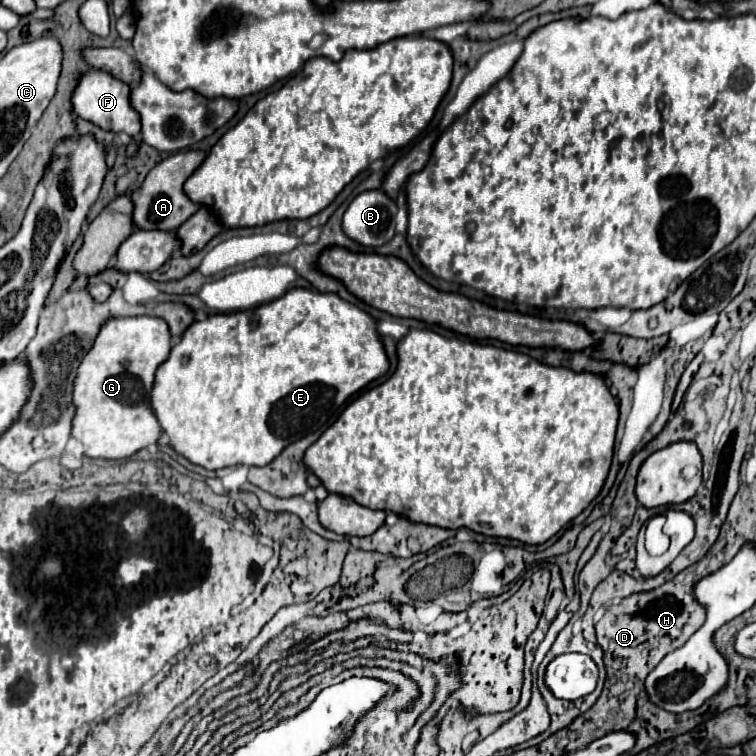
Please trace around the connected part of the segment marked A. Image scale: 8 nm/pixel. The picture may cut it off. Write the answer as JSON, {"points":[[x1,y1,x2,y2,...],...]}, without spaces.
{"points":[[190,150,178,152,160,164,156,164,146,176,138,198,134,198,134,224,140,230,176,230,182,226,194,212,200,210,200,204,192,202,184,192,184,182,196,172,196,168,206,160,206,152]]}

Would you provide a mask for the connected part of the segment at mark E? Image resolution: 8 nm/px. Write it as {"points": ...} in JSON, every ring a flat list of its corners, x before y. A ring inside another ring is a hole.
{"points":[[292,288,278,300,256,306,252,310,230,312,230,314,212,314,206,320,194,322,182,334,180,344,176,344,172,348,170,358,158,368,150,398,152,398,154,414,160,420,162,430,170,436,170,446,178,454,188,458,192,464,204,466,206,470,218,470,218,468,226,468,226,466,234,466,234,464,262,466,262,464,270,464,270,460,274,460,274,456,278,456,278,452,282,452,282,448,286,448,286,444,292,444,294,440,300,440,302,436,308,436,316,430,322,430,322,428,334,424,334,420,338,420,338,416,342,414,348,398,354,396,356,392,360,392,362,388,366,388,372,380,384,376,388,372,388,368,390,368,390,360,386,356,380,334,376,330,376,320,366,310,360,310,358,306,338,298,336,294,316,292,316,290,308,290,308,288]]}

